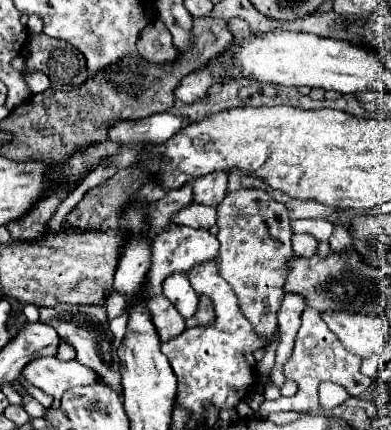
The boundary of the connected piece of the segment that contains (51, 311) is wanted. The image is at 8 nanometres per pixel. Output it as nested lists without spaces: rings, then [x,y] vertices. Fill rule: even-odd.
[[[56,305],[56,307],[42,307],[40,309],[40,321],[52,325],[58,335],[70,343],[76,349],[76,361],[86,365],[98,375],[98,383],[114,389],[116,393],[122,393],[120,385],[120,361],[116,355],[116,349],[120,345],[118,339],[114,339],[112,331],[106,323],[106,313],[100,305]]]

